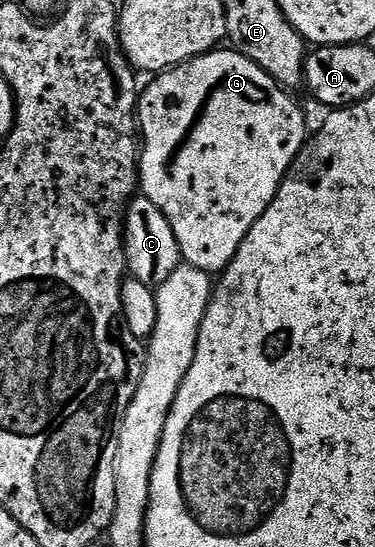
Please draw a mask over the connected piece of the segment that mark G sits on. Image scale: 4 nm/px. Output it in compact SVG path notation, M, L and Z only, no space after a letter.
M217 48L208 54L190 59L180 66L173 66L171 70L163 71L151 79L148 87L143 87L138 98L138 134L142 139L142 145L138 150L138 186L143 197L148 198L166 216L170 222L170 228L174 230L174 240L178 240L181 259L187 265L198 268L202 272L213 276L219 275L232 263L242 240L250 232L253 224L260 219L262 212L276 198L278 188L282 180L288 174L292 161L300 154L306 139L309 137L310 129L304 123L304 110L291 98L289 91L280 86L266 71L258 68L254 60L239 54L231 48Z

